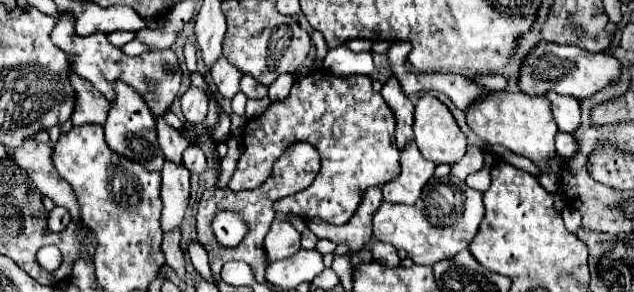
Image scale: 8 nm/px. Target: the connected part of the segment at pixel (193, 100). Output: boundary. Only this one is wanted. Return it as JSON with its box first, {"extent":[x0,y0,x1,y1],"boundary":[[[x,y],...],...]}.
{"extent":[182,88,208,126],"boundary":[[[190,88],[182,98],[182,112],[186,116],[186,120],[194,126],[202,126],[202,122],[206,120],[208,114],[208,98],[200,88]]]}

